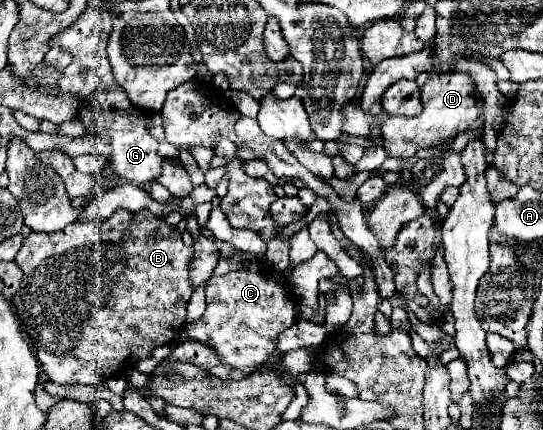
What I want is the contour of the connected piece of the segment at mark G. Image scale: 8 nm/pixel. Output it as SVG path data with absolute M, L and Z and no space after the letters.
M131 111L131 113L111 112L106 123L106 131L104 131L105 139L109 139L109 145L113 149L111 165L113 165L115 175L121 179L127 179L133 185L143 185L143 183L155 181L161 173L161 163L163 163L163 157L157 155L159 143L147 133L145 119L147 119L147 115L139 113L139 111Z

